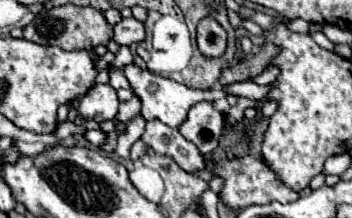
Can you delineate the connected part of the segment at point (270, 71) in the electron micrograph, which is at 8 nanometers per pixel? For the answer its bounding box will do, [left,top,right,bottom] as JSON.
[253,64,279,84]

